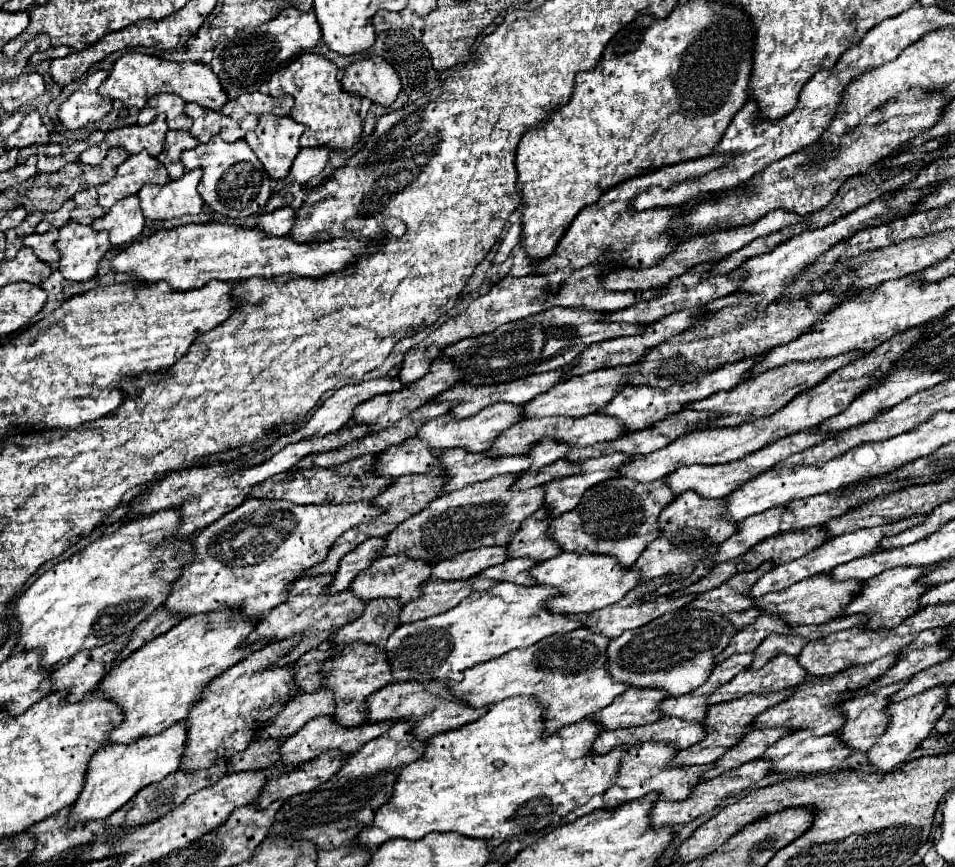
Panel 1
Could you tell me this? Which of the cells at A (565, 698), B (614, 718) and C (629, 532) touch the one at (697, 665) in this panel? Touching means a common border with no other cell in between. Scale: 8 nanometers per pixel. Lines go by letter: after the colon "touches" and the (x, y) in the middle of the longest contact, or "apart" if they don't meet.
A: touches (609, 671)
B: touches (652, 687)
C: apart

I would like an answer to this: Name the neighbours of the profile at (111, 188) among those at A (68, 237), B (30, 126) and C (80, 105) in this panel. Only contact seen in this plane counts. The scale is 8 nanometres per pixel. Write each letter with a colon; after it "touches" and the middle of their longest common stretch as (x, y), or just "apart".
A: apart
B: apart
C: apart

